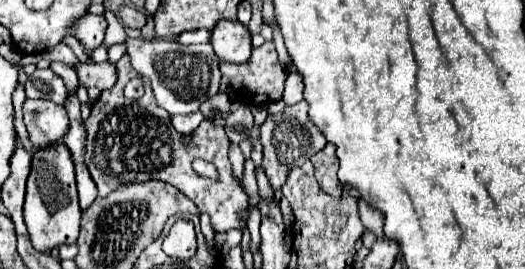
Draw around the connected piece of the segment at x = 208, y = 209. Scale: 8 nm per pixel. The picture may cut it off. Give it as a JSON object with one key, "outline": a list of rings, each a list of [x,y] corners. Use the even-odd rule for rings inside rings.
{"outline":[[[124,55],[116,63],[118,81],[112,89],[102,91],[98,101],[92,105],[90,117],[84,121],[86,127],[86,167],[98,187],[98,195],[114,191],[122,183],[142,183],[150,179],[160,179],[172,183],[186,197],[190,197],[202,213],[210,215],[212,227],[216,233],[228,229],[240,229],[240,213],[248,209],[248,195],[232,177],[232,167],[228,161],[230,141],[222,127],[212,121],[202,121],[194,133],[190,143],[182,143],[182,137],[170,121],[168,111],[160,109],[154,101],[154,93],[150,81],[146,79],[146,93],[138,101],[130,101],[124,97],[124,85],[136,77],[136,71],[130,67],[130,57]],[[194,159],[206,159],[210,163],[222,163],[222,171],[216,181],[208,177],[200,177],[192,169]]]}

